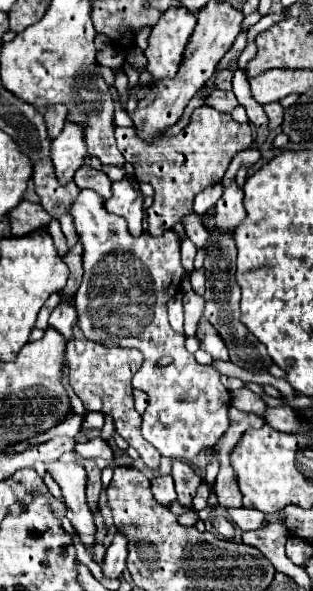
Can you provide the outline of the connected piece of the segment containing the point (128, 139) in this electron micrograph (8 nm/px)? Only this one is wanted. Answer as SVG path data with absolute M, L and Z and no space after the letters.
M199 107L193 111L191 115L191 123L175 137L163 137L159 139L159 143L155 143L155 147L147 147L147 143L139 143L139 139L135 139L135 129L133 127L115 127L115 138L119 151L123 157L127 159L127 163L131 163L135 167L135 175L137 181L141 183L149 183L155 189L153 195L153 205L147 211L147 223L149 223L149 235L163 235L167 229L171 229L175 223L181 223L181 219L189 213L193 213L193 199L197 193L201 193L203 189L219 183L231 163L231 159L239 153L249 149L249 145L253 143L253 129L251 125L245 123L237 123L233 121L231 115L223 115L219 111L215 111L213 107Z

